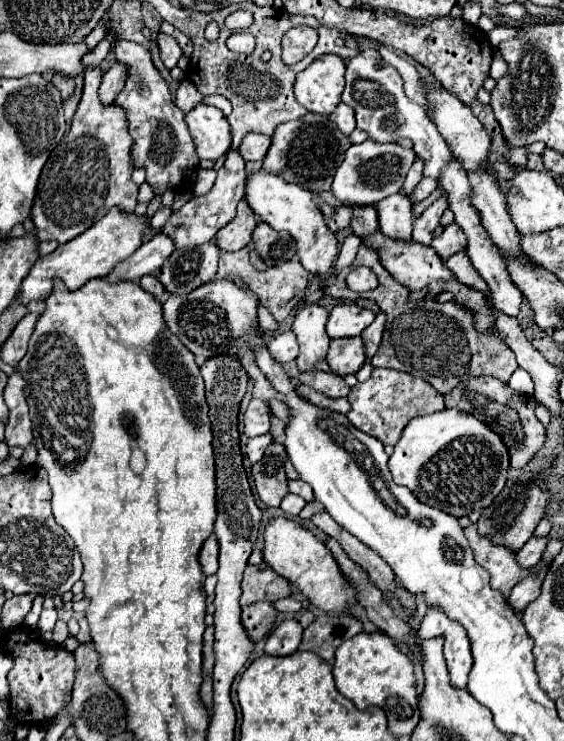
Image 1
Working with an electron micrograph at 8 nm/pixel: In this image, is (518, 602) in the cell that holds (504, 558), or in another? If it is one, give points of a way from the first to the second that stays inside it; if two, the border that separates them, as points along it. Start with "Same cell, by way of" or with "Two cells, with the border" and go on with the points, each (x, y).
Two cells, with the border (508, 600), (511, 590), (513, 590), (513, 588), (517, 584), (520, 584), (521, 580), (526, 580), (528, 577), (541, 574)

